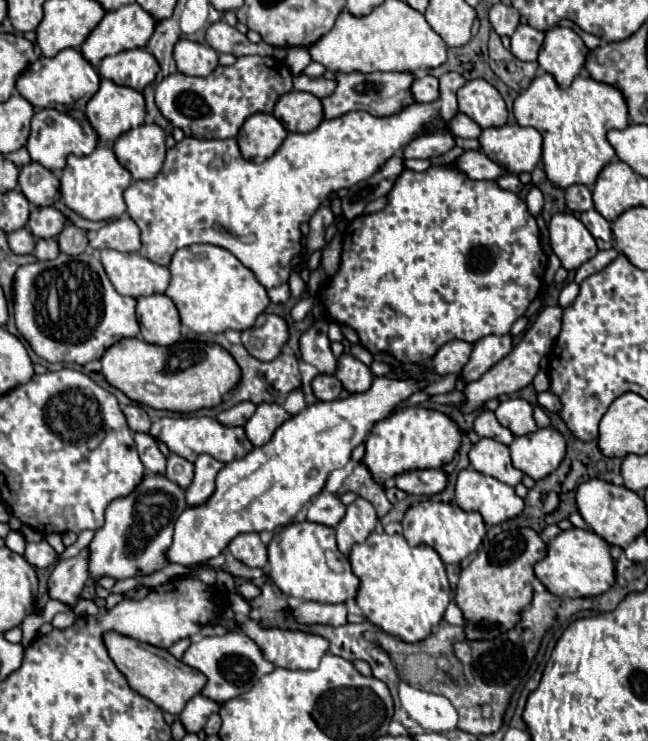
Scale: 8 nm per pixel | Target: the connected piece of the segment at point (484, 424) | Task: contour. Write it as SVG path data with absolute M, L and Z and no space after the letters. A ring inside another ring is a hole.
M480 412L474 422L474 430L480 438L492 438L492 440L498 440L506 446L510 446L514 440L514 434L496 422L494 412Z

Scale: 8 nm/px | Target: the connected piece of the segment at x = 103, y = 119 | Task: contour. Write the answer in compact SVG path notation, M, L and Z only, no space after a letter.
M106 78L100 82L98 92L86 104L86 118L88 118L90 126L96 130L98 138L102 142L108 142L108 144L114 144L118 136L122 136L124 132L140 126L144 122L144 116L146 116L144 96L138 90L120 86L112 80L106 80Z

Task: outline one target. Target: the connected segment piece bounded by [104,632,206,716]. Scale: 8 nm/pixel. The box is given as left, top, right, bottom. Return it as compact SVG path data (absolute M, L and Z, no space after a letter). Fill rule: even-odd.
M116 632L104 634L104 644L108 648L110 658L118 666L118 670L130 682L130 688L136 694L140 694L140 696L148 698L150 702L154 702L158 708L162 708L162 710L166 710L166 712L170 712L174 716L178 716L184 710L186 702L190 698L194 698L196 694L200 694L202 688L206 686L206 676L202 672L198 672L196 668L190 668L184 662L176 660L164 648L142 644L142 642L132 640L132 638L118 636Z

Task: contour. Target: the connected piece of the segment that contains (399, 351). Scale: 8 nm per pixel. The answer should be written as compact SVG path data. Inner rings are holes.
M434 166L434 168L428 168L426 172L404 170L404 174L396 180L396 186L388 194L386 208L382 208L380 212L374 212L374 214L362 214L346 224L344 238L342 238L340 268L332 278L328 278L326 284L320 286L318 296L320 296L320 304L324 306L324 316L330 322L344 324L344 326L356 330L362 346L368 352L372 352L372 354L388 352L394 358L398 358L400 362L426 364L432 360L432 356L438 352L438 348L444 346L446 342L466 340L466 342L474 344L476 340L480 340L488 334L500 334L500 336L508 334L512 324L520 316L524 316L528 304L540 292L546 266L548 266L548 258L540 244L540 232L536 226L536 220L526 210L526 204L520 196L516 196L514 192L502 190L500 186L496 186L496 182L484 182L484 180L478 182L478 180L464 178L464 174L460 174L460 170L456 170L454 166Z

